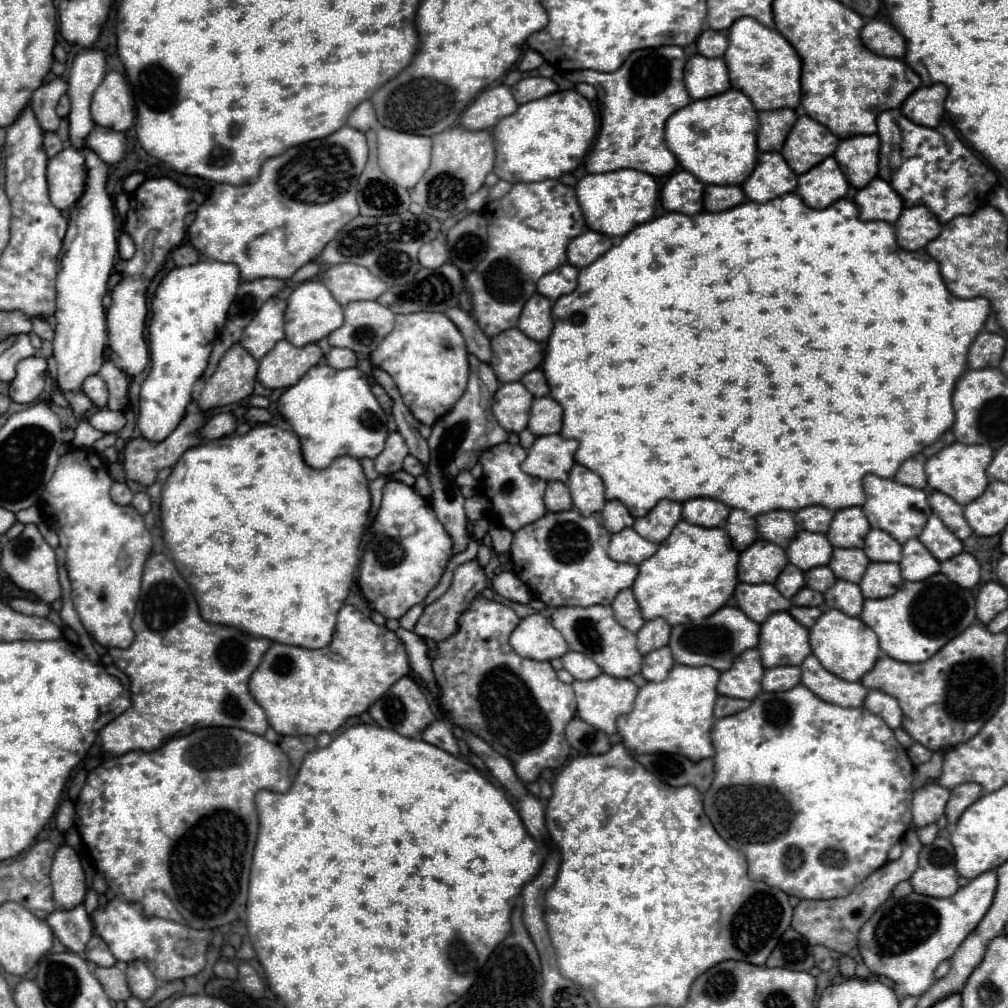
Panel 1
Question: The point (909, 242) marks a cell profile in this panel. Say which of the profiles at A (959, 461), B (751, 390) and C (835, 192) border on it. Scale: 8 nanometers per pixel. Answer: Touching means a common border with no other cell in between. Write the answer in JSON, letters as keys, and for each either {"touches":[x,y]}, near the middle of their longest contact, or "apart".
{"A":"apart","B":{"touches":[900,245]},"C":"apart"}

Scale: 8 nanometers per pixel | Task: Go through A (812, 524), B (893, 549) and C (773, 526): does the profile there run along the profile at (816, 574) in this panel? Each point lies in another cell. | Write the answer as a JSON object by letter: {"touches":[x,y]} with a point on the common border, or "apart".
{"A":"apart","B":"apart","C":"apart"}

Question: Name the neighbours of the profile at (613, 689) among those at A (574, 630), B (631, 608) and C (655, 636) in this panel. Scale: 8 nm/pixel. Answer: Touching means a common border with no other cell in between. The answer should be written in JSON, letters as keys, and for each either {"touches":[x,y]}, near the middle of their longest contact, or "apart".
{"A":{"touches":[609,675]},"B":"apart","C":"apart"}

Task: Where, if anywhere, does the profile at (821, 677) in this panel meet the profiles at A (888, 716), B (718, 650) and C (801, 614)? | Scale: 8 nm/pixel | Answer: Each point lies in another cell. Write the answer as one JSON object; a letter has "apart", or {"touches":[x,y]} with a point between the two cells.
{"A":{"touches":[865,698]},"B":"apart","C":"apart"}

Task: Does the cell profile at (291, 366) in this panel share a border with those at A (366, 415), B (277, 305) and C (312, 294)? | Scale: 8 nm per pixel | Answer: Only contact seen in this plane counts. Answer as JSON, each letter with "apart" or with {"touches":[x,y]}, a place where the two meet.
{"A":{"touches":[304,374]},"B":{"touches":[272,348]},"C":{"touches":[299,346]}}

